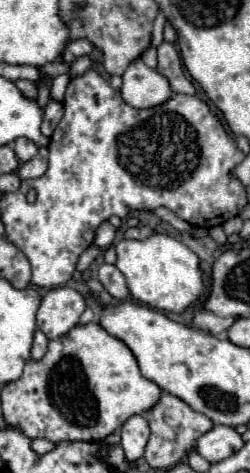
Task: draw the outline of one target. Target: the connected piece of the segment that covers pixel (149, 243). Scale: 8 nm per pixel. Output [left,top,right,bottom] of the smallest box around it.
[116,233,204,313]

